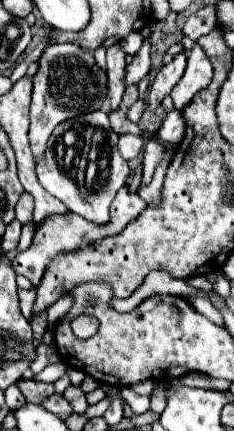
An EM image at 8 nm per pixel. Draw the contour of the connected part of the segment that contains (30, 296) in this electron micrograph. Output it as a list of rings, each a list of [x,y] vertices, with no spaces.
[[[32,287],[30,291],[20,289],[20,291],[18,291],[18,297],[20,297],[20,309],[22,309],[22,315],[24,315],[26,319],[30,319],[30,315],[32,315],[32,303],[34,303],[34,299],[36,299],[34,287]]]

